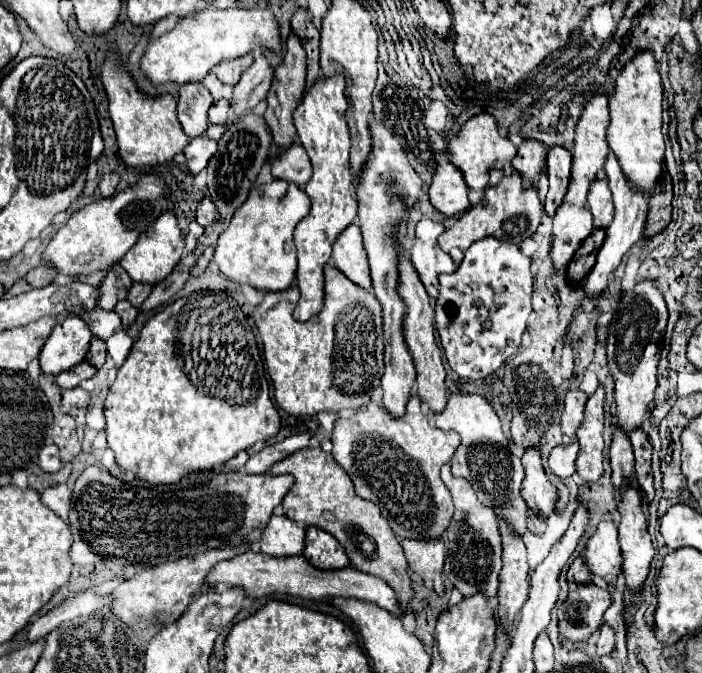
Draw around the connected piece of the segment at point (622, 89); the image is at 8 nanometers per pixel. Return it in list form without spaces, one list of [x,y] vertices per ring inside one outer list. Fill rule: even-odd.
[[[640,51],[624,65],[616,79],[614,95],[610,97],[610,125],[606,139],[610,149],[616,153],[622,171],[626,173],[634,189],[654,189],[662,173],[664,163],[664,137],[662,137],[662,79],[656,69],[652,51]]]

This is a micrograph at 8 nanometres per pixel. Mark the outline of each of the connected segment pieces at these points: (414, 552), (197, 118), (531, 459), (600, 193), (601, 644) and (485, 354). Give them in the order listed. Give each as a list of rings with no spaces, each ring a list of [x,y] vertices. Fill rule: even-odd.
[[[402,541],[404,555],[408,561],[408,569],[412,573],[418,573],[422,579],[430,579],[434,583],[434,591],[438,595],[444,595],[444,583],[442,583],[442,567],[446,557],[444,541]]]
[[[202,83],[180,85],[176,113],[188,137],[198,137],[206,133],[210,105],[212,105],[212,95]]]
[[[528,447],[522,455],[522,465],[526,469],[526,475],[522,481],[522,497],[526,499],[528,507],[536,515],[548,517],[550,513],[554,513],[556,487],[548,481],[548,475],[542,467],[540,449]]]
[[[596,179],[590,185],[590,193],[588,193],[588,207],[594,215],[594,227],[606,229],[612,221],[614,215],[614,205],[612,205],[612,193],[608,189],[608,181],[606,179]]]
[[[602,625],[600,627],[600,635],[598,635],[598,655],[610,655],[614,651],[614,643],[616,643],[616,637],[614,637],[614,629],[610,625]]]
[[[484,237],[480,241],[474,241],[458,269],[450,275],[440,277],[440,291],[434,305],[436,329],[446,361],[454,373],[464,379],[484,379],[518,351],[520,337],[526,329],[526,319],[532,313],[532,287],[534,277],[530,273],[530,259],[522,255],[516,245],[500,241],[496,237]]]

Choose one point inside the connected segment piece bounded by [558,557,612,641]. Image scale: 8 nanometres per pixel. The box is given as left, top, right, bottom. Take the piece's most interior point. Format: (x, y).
(580, 615)

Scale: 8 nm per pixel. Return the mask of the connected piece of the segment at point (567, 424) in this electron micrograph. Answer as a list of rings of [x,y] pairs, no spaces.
[[[570,391],[566,395],[566,401],[564,401],[564,411],[562,411],[562,433],[572,437],[574,439],[574,433],[576,429],[580,427],[582,423],[582,417],[584,417],[584,405],[586,405],[586,399],[588,395],[584,391]]]

